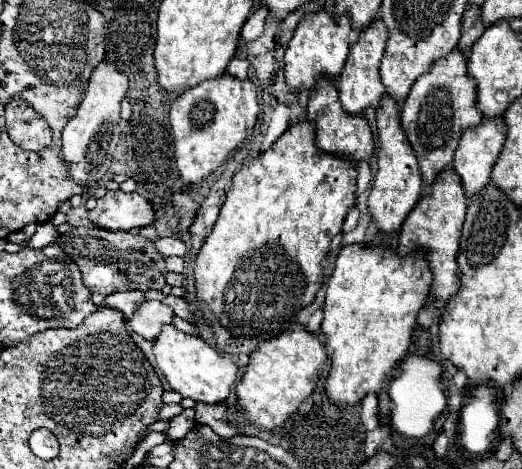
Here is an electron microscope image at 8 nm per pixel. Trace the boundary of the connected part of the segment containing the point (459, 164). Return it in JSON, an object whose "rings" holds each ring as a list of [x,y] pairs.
{"rings":[[[501,117],[497,121],[483,121],[479,127],[467,129],[463,133],[461,145],[457,147],[457,153],[453,159],[453,169],[461,177],[461,185],[463,185],[467,199],[471,199],[477,193],[481,193],[483,189],[487,189],[489,175],[491,175],[491,169],[493,169],[493,165],[503,149],[503,141],[505,141],[505,125],[503,125]]]}

